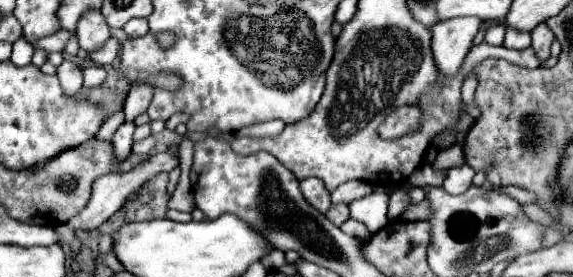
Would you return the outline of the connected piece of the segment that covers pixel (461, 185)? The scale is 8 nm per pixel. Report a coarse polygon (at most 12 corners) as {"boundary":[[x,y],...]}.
{"boundary":[[464,163],[448,169],[442,187],[464,193],[472,185],[474,169]]}

